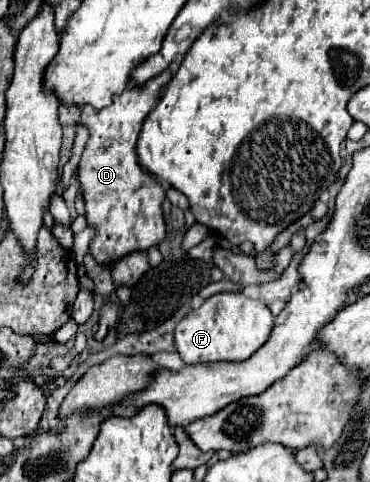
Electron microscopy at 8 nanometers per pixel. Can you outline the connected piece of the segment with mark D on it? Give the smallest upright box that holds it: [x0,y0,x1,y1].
[79,68,173,264]

